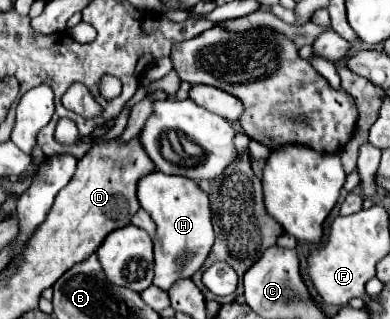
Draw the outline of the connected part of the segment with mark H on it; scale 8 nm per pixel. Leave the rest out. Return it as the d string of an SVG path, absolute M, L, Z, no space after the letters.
M151 171L137 183L137 199L157 225L157 235L153 238L153 285L169 291L175 281L191 277L205 263L213 247L213 223L207 193L193 179Z

